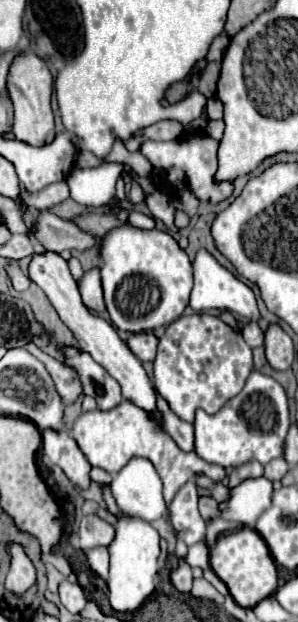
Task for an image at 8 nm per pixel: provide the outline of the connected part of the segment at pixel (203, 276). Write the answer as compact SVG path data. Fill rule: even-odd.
M204 247L196 251L194 257L194 289L190 295L190 307L196 313L208 311L208 309L218 309L218 311L232 311L248 321L258 321L258 307L256 307L256 297L254 291L240 281L234 273L230 273L226 267L222 267Z

